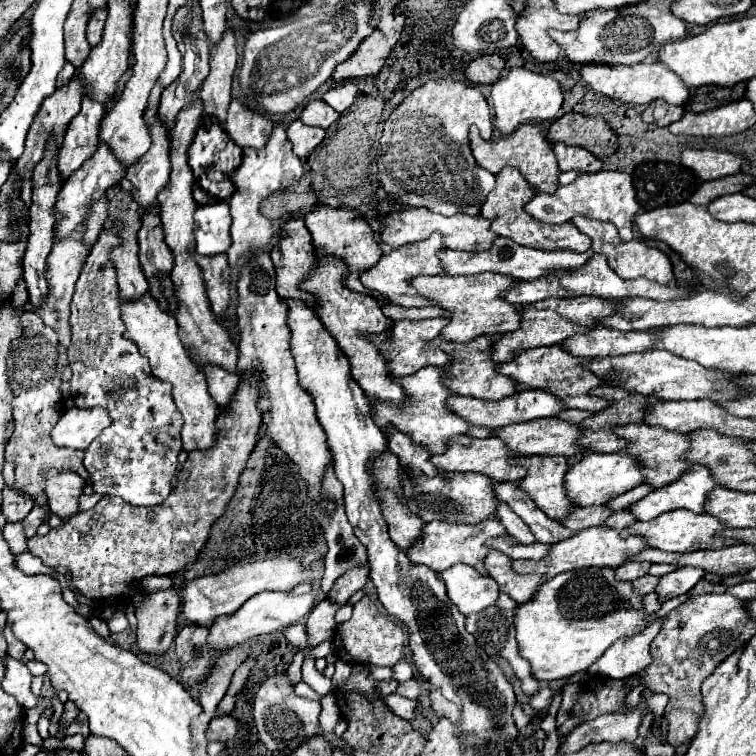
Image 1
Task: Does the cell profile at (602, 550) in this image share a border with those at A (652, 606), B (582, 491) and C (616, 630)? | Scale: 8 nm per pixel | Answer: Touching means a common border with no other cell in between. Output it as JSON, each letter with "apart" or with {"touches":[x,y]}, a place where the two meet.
{"A":"apart","B":"apart","C":{"touches":[579,568]}}

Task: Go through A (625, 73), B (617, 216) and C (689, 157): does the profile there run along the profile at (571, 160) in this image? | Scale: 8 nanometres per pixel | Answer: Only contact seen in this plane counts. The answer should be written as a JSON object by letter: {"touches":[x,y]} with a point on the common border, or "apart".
{"A":"apart","B":{"touches":[590,172]},"C":"apart"}

